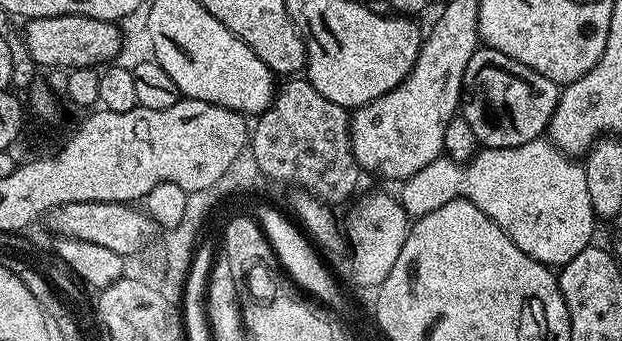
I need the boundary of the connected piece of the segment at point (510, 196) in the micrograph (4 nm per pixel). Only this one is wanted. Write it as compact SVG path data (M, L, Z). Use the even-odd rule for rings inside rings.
M546 137L533 140L529 144L521 144L517 148L480 149L470 162L462 168L460 163L452 162L446 156L440 156L431 166L421 168L413 176L409 176L403 183L403 191L398 192L397 198L402 203L404 212L412 219L423 218L437 205L435 198L435 174L448 174L459 181L458 193L468 198L493 224L497 224L533 260L543 263L544 266L562 268L573 260L582 249L592 245L595 234L597 217L590 204L586 172L578 161L572 160L563 151L555 147L554 142Z

